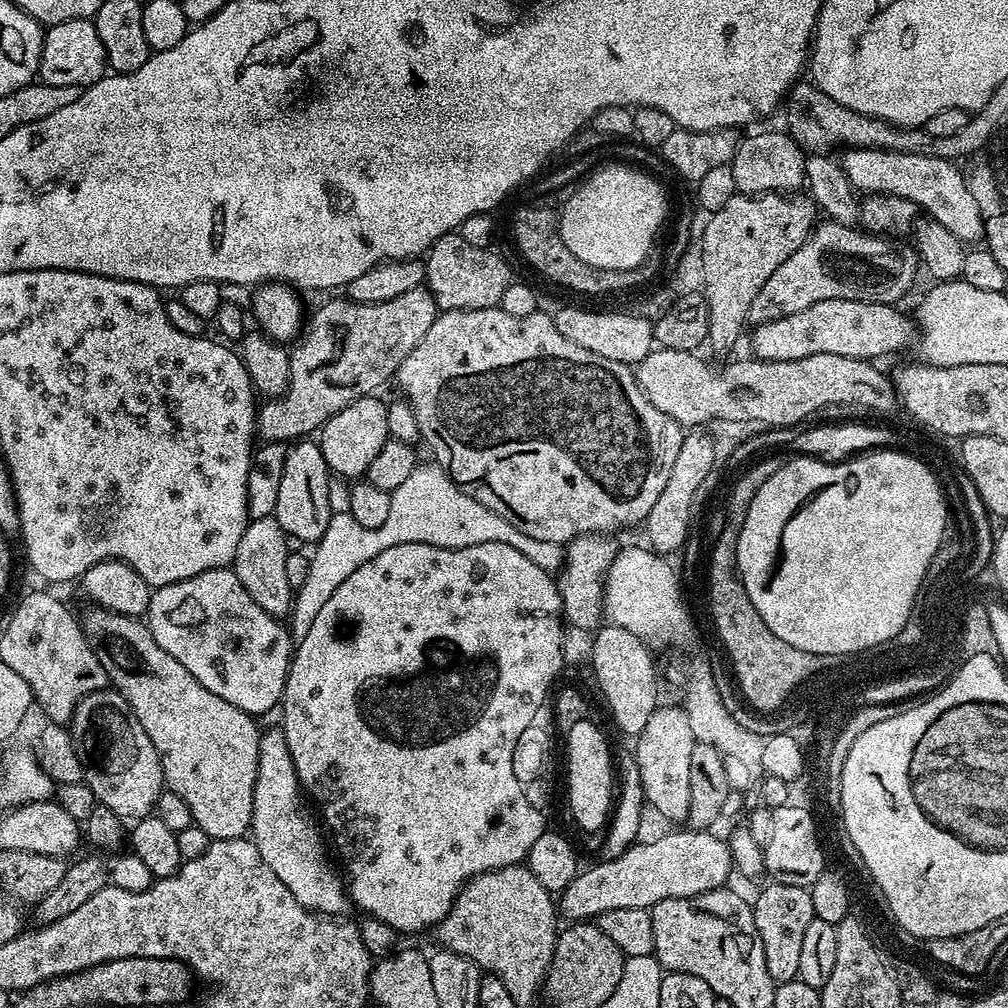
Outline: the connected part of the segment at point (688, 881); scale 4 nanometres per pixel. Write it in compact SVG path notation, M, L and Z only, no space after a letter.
M687 830L688 832L668 832L657 840L637 842L620 857L613 860L601 859L593 868L577 871L576 876L558 896L558 912L568 922L588 922L601 916L606 910L618 910L638 906L651 910L666 898L690 898L706 894L715 888L723 888L729 883L728 875L733 875L732 855L727 839L719 840L708 830Z

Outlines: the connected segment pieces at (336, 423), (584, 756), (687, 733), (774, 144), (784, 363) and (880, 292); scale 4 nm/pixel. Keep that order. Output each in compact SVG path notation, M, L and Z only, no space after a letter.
M376 394L358 398L354 402L350 402L350 406L342 406L342 410L338 410L338 414L331 416L318 429L318 443L322 450L322 458L326 458L329 473L336 475L337 472L340 476L356 476L352 478L360 478L367 473L370 462L374 462L374 458L378 455L378 450L382 450L382 446L390 439L386 426L388 404L380 401L380 398Z
M591 719L574 722L574 726L566 729L568 736L568 808L572 811L572 820L584 832L596 832L609 823L610 813L614 808L614 752L608 749L608 740L598 725Z
M657 707L650 722L635 737L634 755L641 775L647 807L668 820L687 821L690 810L690 750L697 740L690 728L691 718L683 707Z
M787 131L756 132L739 141L731 162L737 193L763 196L765 192L792 194L805 187L806 152Z
M657 347L646 359L641 360L635 365L636 381L640 383L640 389L646 394L646 398L650 398L650 402L654 402L654 406L658 406L658 410L662 410L662 414L666 414L670 418L674 418L674 422L678 422L681 428L685 430L695 429L697 426L704 426L708 419L726 420L729 425L743 425L747 422L753 426L767 426L769 429L786 428L792 425L803 425L803 420L807 418L811 412L816 414L823 413L824 408L834 406L835 404L847 404L853 409L869 408L872 412L888 412L892 407L897 407L898 397L896 395L896 385L882 369L871 360L859 360L858 358L842 358L838 354L810 354L810 358L794 358L793 360L757 360L755 358L747 358L748 360L736 360L733 364L728 364L725 368L720 368L717 372L711 372L708 364L704 360L699 360L696 352L679 352L678 350L670 350L669 348Z
M829 218L817 223L806 238L806 242L802 242L802 246L798 246L798 250L794 250L794 254L790 254L790 258L786 258L786 262L782 262L782 266L778 266L778 270L774 270L770 278L766 278L766 286L762 286L754 302L750 302L747 323L755 326L778 318L786 318L790 314L798 314L814 306L814 302L830 298L895 305L900 302L896 300L902 299L907 294L908 287L916 276L915 268L918 268L918 260L911 247L899 248L891 242L896 243L883 235L861 230L856 226L842 225Z

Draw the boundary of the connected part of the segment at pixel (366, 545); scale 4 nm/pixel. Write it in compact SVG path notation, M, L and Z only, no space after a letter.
M421 463L410 474L410 478L398 486L398 490L391 492L390 518L386 518L382 526L367 528L354 522L347 510L333 511L326 526L326 534L322 534L322 538L311 549L306 582L302 582L302 586L294 592L290 613L290 635L293 641L306 638L306 630L310 630L310 622L314 622L318 610L322 610L330 594L334 594L334 590L338 590L338 586L342 586L342 582L346 582L346 578L358 570L358 566L366 566L370 558L378 558L378 554L382 554L382 550L390 550L390 546L422 542L430 546L461 548L478 546L478 542L506 542L514 546L514 550L526 554L534 566L540 566L550 573L559 571L565 554L561 545L522 534L522 530L518 530L518 526L510 526L502 514L494 514L494 510L482 506L482 502L459 488L439 464L427 463Z

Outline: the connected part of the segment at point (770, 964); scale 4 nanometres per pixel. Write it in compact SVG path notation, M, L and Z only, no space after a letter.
M769 882L752 904L754 926L762 938L762 954L766 954L766 970L775 984L785 984L798 977L798 965L806 926L816 919L812 893L807 887Z

